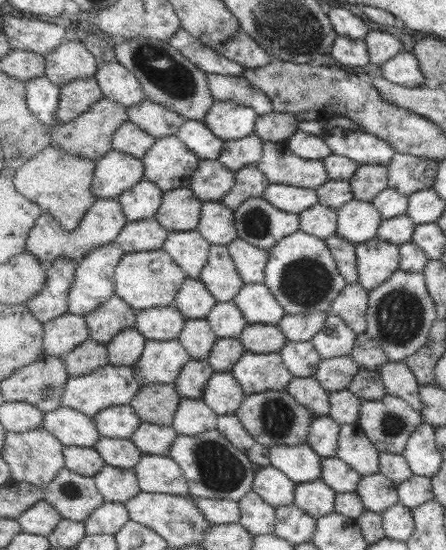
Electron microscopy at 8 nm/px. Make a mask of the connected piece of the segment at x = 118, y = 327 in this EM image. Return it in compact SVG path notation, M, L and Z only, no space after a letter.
M115 294L98 310L85 316L91 339L106 344L122 331L137 326L137 310Z

